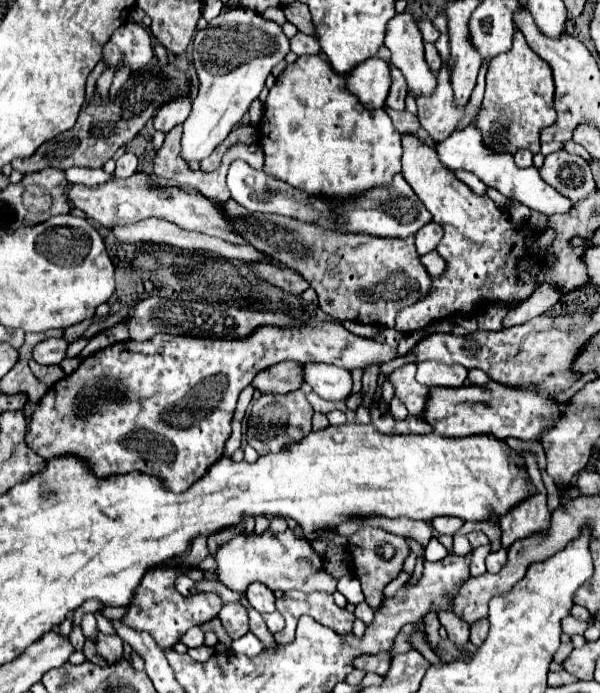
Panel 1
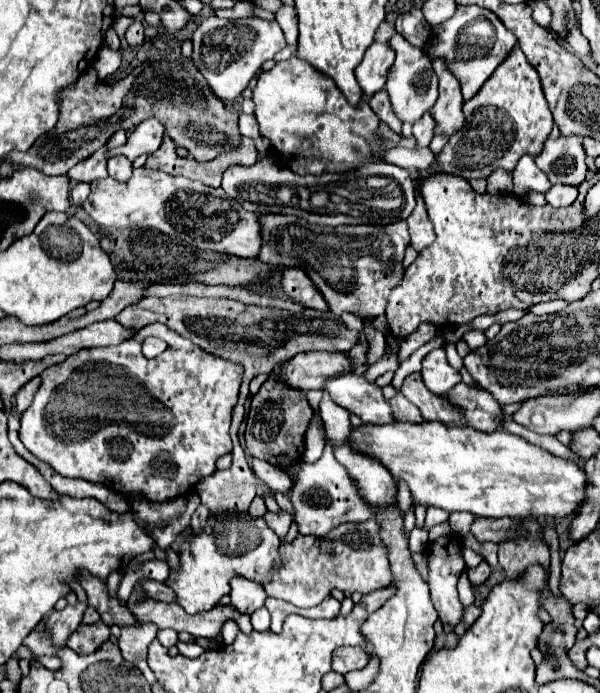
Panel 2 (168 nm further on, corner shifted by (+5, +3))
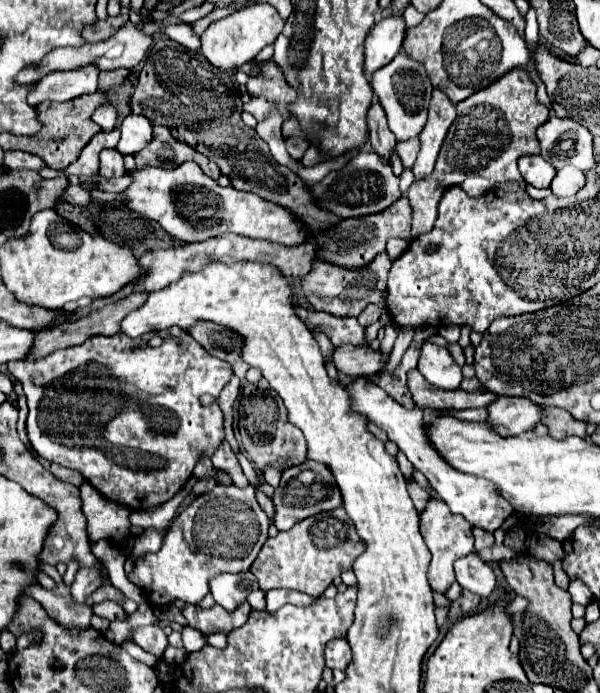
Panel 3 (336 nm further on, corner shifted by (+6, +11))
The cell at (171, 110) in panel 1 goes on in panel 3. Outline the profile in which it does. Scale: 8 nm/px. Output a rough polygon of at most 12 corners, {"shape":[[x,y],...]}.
{"shape":[[128,114],[116,148],[124,156],[140,152],[152,140],[146,116]]}

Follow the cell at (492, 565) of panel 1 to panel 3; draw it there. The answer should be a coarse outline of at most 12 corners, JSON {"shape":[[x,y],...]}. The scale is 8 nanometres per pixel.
{"shape":[[476,552],[454,562],[456,582],[482,598],[496,586],[496,576]]}

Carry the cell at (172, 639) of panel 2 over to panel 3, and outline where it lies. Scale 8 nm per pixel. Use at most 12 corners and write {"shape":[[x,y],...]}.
{"shape":[[160,626],[132,630],[132,642],[162,658],[168,640]]}

